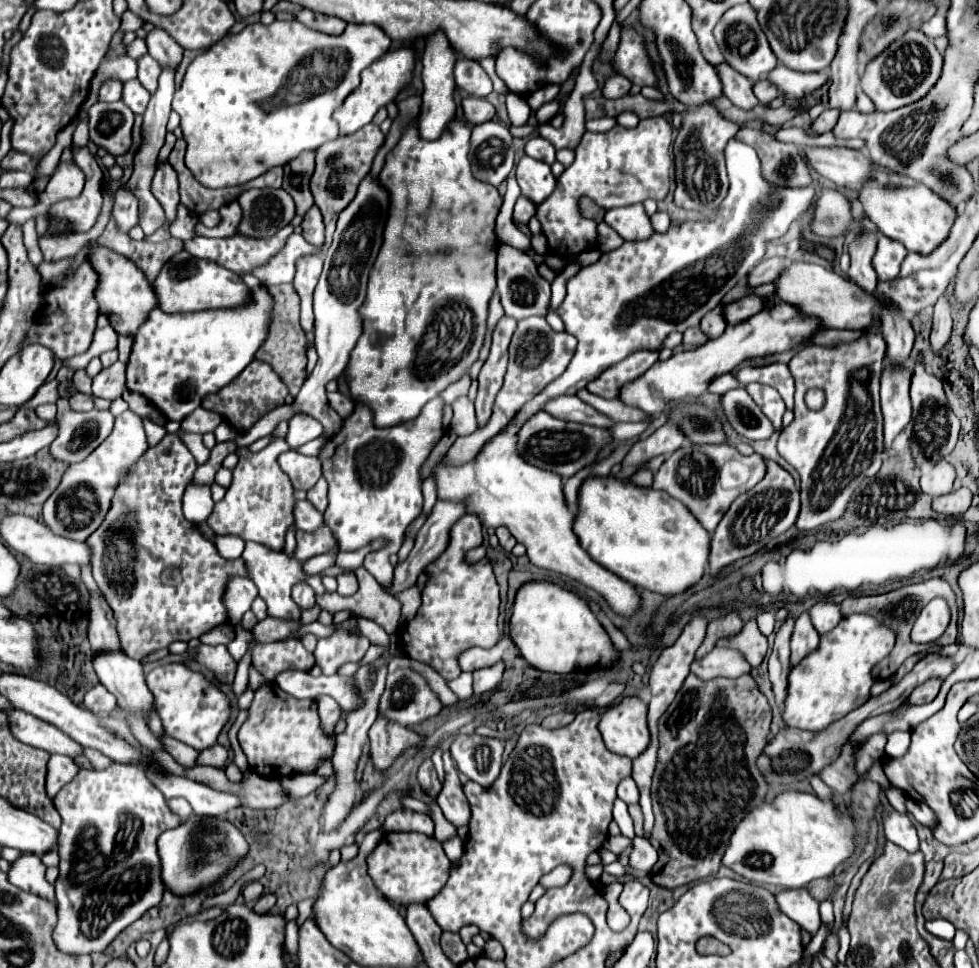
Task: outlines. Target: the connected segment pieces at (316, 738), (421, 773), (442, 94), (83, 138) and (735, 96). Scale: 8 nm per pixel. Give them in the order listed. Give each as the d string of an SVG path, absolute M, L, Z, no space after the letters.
M287 697L295 705L251 705L247 721L239 729L239 745L247 755L249 767L261 777L293 777L299 773L315 773L317 765L335 751L335 737L325 735L317 713L317 701Z
M425 759L417 771L417 779L421 783L421 787L429 793L429 795L439 795L441 791L441 783L437 779L437 773L435 773L435 767L431 763L431 759Z
M433 33L425 41L425 53L423 53L423 105L421 105L421 117L419 117L419 131L423 139L437 139L441 131L447 127L449 119L455 115L455 81L453 81L453 65L457 61L455 51L451 45L447 45L447 37L443 33Z
M85 119L77 123L77 129L73 133L73 143L77 143L77 145L87 145L89 143L89 127L87 127Z
M721 63L715 69L717 69L717 75L723 83L723 95L727 99L731 99L737 107L751 109L759 103L757 97L753 95L753 81L751 79L743 77L735 69L731 69L727 63Z

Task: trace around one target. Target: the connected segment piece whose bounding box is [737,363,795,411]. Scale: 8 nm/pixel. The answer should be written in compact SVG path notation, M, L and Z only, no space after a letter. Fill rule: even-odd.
M773 363L767 367L743 367L737 375L737 381L745 383L745 385L747 383L763 383L763 385L775 387L779 391L779 395L783 397L787 409L793 411L795 385L793 385L793 375L787 365Z

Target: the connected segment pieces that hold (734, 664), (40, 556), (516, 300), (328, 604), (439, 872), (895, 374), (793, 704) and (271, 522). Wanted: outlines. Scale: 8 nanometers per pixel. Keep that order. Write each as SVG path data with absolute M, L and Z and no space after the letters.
M715 647L703 659L693 659L691 663L691 673L703 681L715 677L739 677L749 671L751 667L747 665L747 661L743 661L741 653L735 653L735 649Z
M27 515L5 517L1 523L1 535L9 543L9 547L23 553L33 563L45 563L45 565L55 565L55 567L61 567L65 563L75 563L79 567L91 565L91 547L87 545L87 541L75 541L75 539L55 535L47 525L39 523L33 517L27 517Z
M507 243L497 247L497 291L501 295L501 305L505 315L519 319L541 315L545 317L551 311L551 283L543 279L537 271L537 263L525 251L519 251Z
M359 567L355 575L359 579L359 591L355 595L339 597L337 593L327 593L323 597L317 597L317 603L325 607L329 613L349 609L353 613L369 617L375 623L379 623L387 633L399 629L401 601L385 593L385 589L381 589L379 583L375 583L375 577L369 575L363 567Z
M387 833L375 851L367 857L369 875L375 887L389 899L407 905L411 901L425 903L431 899L449 877L451 861L447 859L441 843L425 833Z
M883 369L881 377L881 409L885 419L885 449L891 447L891 441L911 419L911 401L909 401L909 379L907 369Z
M853 613L853 615L843 617L833 631L821 637L819 647L815 651L811 651L797 665L791 667L789 677L787 677L787 697L785 697L783 713L781 713L785 725L805 727L809 731L825 729L831 721L837 721L839 717L845 717L851 709L857 709L859 705L863 705L863 701L871 697L871 685L875 681L871 675L871 669L875 667L875 663L883 661L891 653L891 649L895 647L895 639L897 639L895 631L869 613Z
M273 437L273 441L259 453L249 453L247 447L239 449L239 463L233 469L233 481L225 497L215 503L213 513L207 523L217 535L235 535L243 541L257 541L275 551L285 545L285 531L293 525L293 487L289 477L277 465L279 453L287 451L289 445L283 437Z

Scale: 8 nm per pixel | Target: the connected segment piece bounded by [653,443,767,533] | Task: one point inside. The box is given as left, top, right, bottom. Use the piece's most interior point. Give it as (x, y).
(723, 473)

